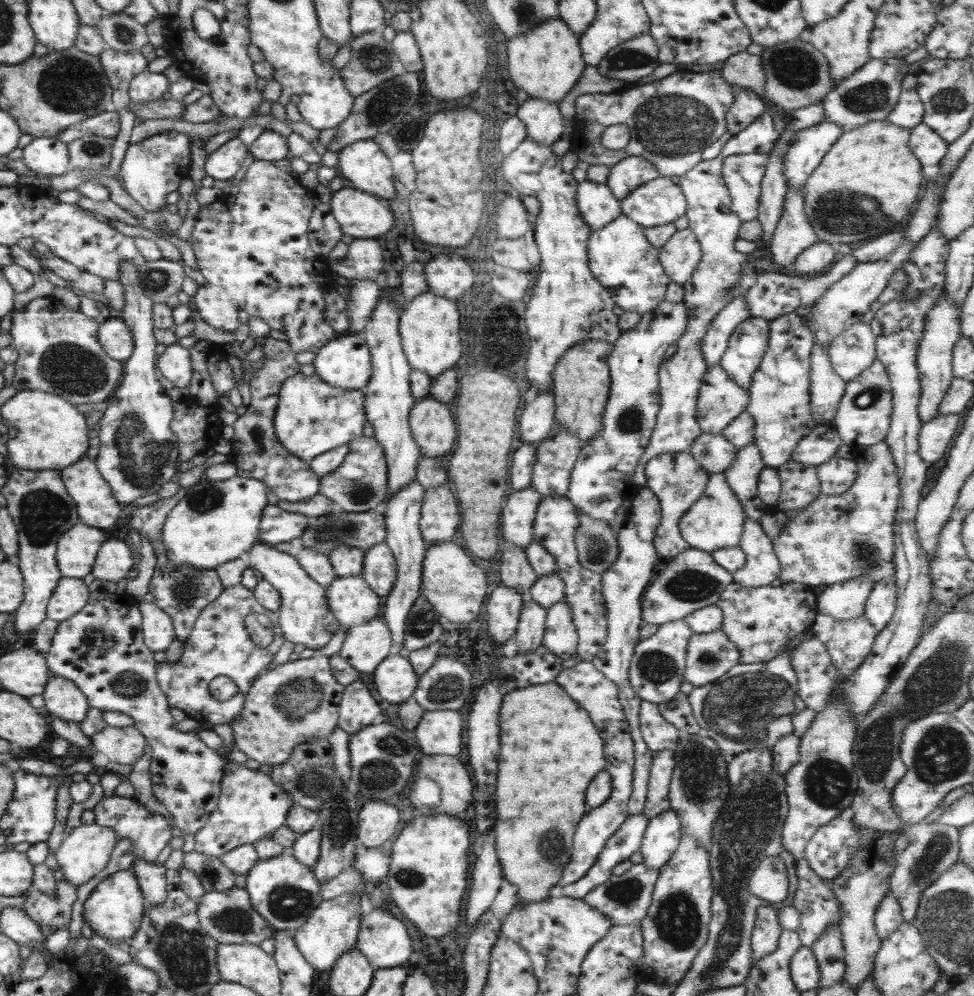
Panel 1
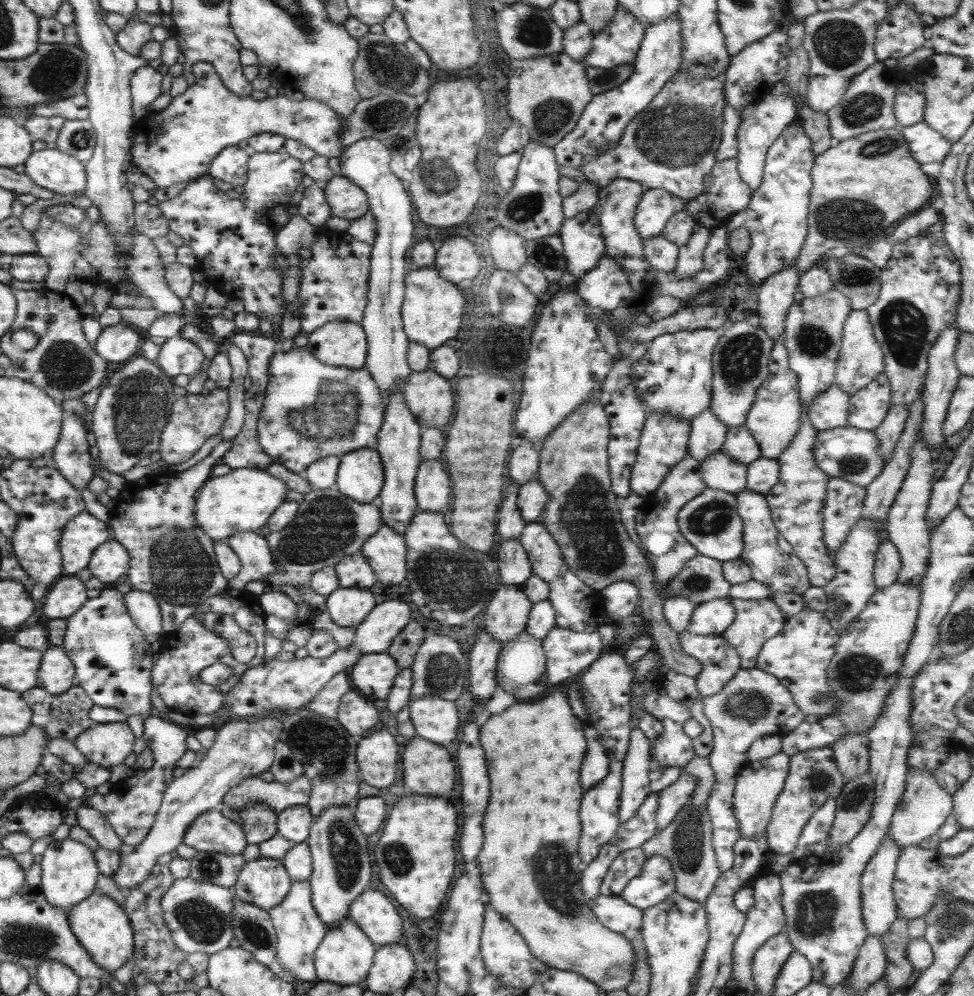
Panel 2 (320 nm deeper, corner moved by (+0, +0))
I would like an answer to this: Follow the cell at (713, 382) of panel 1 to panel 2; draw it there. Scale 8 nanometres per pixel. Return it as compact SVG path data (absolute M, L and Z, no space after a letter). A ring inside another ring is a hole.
M710 407L694 416L690 420L689 426L689 438L686 444L687 456L697 460L697 463L701 463L706 456L720 450L727 428L715 418Z

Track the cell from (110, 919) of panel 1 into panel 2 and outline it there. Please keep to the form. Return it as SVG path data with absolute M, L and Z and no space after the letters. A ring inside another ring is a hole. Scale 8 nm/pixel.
M91 893L87 898L68 908L66 915L77 943L81 944L81 949L89 953L91 961L97 967L112 973L129 961L134 948L133 931L126 913L113 899Z

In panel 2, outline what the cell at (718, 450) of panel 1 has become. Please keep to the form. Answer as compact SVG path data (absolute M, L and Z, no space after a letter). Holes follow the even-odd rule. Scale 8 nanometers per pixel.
M718 450L699 463L699 474L706 488L737 495L745 489L746 465L737 463Z

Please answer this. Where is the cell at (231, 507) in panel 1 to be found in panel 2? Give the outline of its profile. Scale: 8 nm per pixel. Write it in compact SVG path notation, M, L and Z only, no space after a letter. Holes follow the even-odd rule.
M235 468L225 476L210 476L195 496L193 524L212 544L223 542L237 532L255 532L266 524L275 508L284 502L285 493L287 488L281 480L257 469Z

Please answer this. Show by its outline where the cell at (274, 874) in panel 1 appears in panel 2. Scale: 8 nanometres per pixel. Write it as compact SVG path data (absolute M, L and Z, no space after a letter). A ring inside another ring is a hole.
M258 856L244 861L231 891L235 898L268 911L283 900L291 883L281 861Z

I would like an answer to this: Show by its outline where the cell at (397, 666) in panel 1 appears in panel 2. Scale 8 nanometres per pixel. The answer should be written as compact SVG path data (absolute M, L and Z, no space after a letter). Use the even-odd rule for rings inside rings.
M386 652L373 653L360 655L350 672L349 678L357 693L371 700L384 699L399 666Z

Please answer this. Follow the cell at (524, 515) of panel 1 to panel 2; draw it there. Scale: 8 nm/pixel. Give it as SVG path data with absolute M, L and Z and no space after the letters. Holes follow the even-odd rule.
M519 540L497 542L498 584L519 585L531 576L531 567Z

